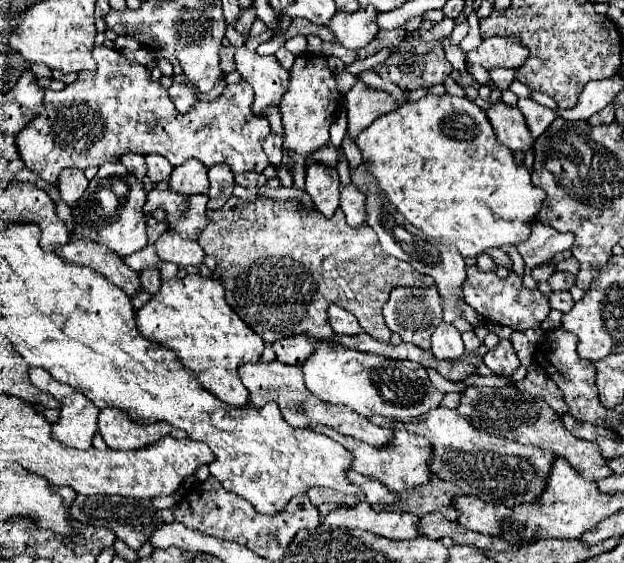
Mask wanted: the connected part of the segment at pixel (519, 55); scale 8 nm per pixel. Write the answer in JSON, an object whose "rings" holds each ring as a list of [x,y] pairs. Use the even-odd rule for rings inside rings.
{"rings":[[[489,37],[483,39],[483,43],[467,53],[467,63],[481,65],[485,69],[493,67],[509,67],[517,69],[521,67],[529,57],[527,47],[511,41],[509,37]]]}

